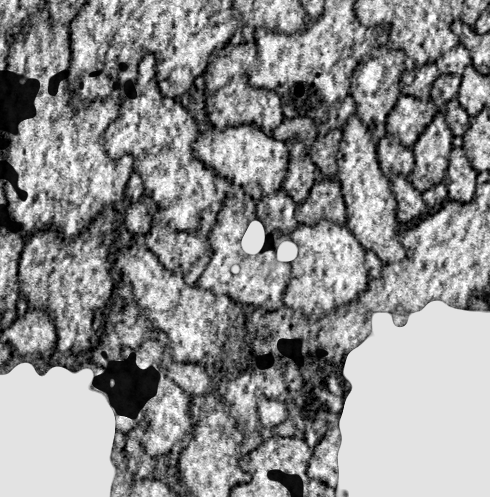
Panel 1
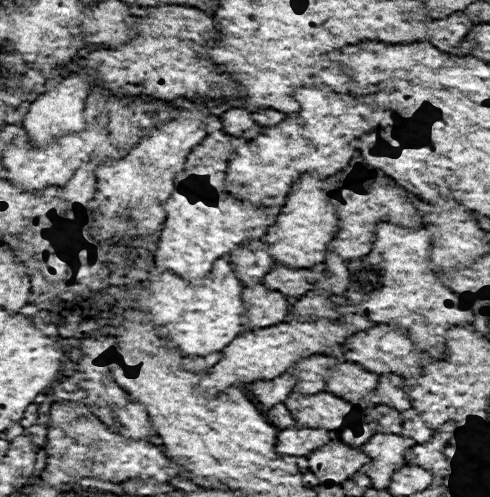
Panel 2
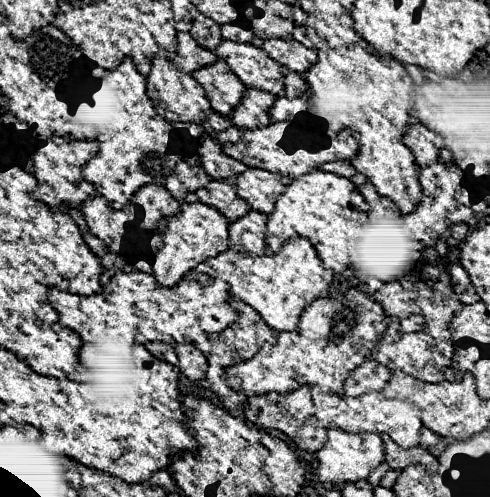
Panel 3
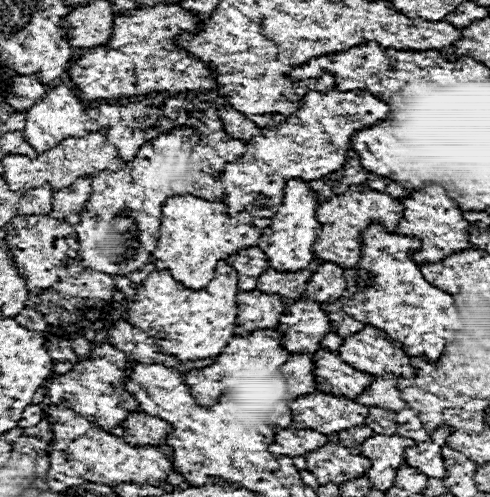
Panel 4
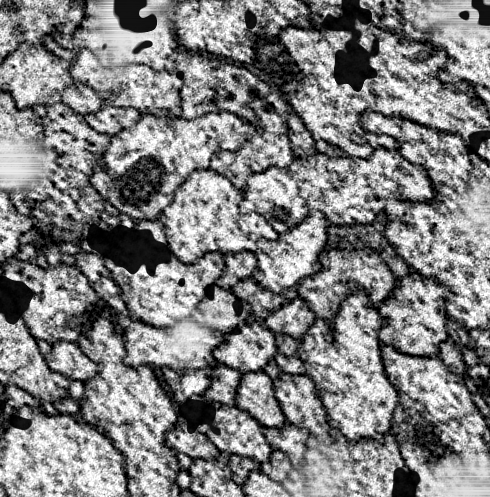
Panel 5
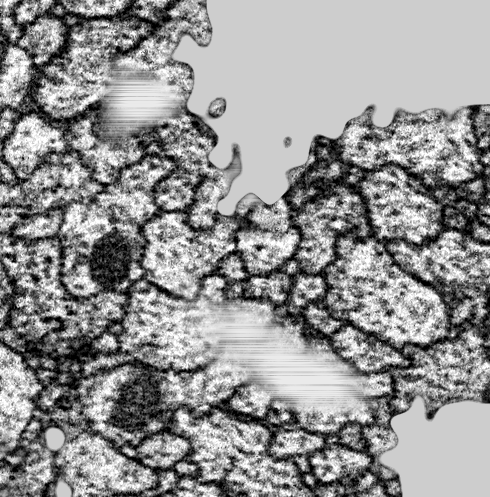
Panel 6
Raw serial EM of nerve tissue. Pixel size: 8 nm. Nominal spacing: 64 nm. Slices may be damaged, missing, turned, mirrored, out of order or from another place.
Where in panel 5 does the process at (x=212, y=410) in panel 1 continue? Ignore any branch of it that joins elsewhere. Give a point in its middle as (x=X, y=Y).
(x=33, y=76)

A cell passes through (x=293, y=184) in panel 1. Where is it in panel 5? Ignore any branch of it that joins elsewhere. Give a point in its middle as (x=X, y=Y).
(x=264, y=303)

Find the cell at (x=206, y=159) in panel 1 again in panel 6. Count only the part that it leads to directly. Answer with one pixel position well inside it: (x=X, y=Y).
(x=271, y=240)

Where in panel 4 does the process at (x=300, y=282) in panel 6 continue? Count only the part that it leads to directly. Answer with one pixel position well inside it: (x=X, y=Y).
(x=329, y=283)

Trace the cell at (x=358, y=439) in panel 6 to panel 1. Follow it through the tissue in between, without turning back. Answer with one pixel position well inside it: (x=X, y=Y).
(x=455, y=116)

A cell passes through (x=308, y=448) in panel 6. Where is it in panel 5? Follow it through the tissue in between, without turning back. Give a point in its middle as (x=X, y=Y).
(x=185, y=439)

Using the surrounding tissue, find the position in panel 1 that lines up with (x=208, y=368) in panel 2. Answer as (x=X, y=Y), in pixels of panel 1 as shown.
(x=382, y=265)

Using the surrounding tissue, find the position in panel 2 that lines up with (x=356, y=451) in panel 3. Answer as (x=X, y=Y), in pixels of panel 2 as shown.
(x=51, y=124)

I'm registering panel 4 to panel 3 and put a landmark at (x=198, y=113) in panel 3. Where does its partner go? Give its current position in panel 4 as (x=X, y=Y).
(x=351, y=345)

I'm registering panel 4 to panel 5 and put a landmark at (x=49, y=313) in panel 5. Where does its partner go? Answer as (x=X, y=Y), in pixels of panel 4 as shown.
(x=108, y=402)

